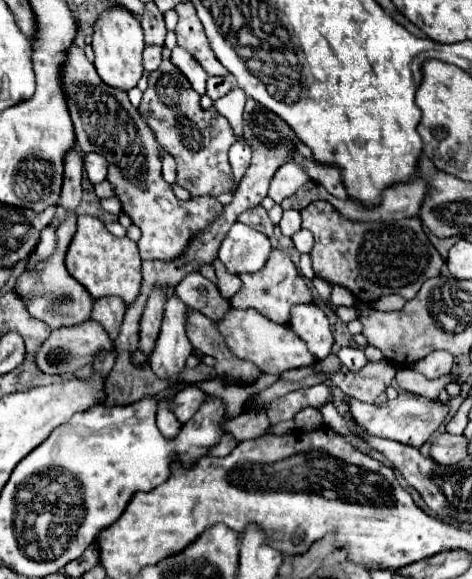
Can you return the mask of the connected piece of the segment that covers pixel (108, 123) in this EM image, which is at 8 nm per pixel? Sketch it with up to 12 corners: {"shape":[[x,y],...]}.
{"shape":[[76,43],[62,91],[82,153],[108,161],[142,259],[178,259],[222,211],[174,197],[160,145]]}

